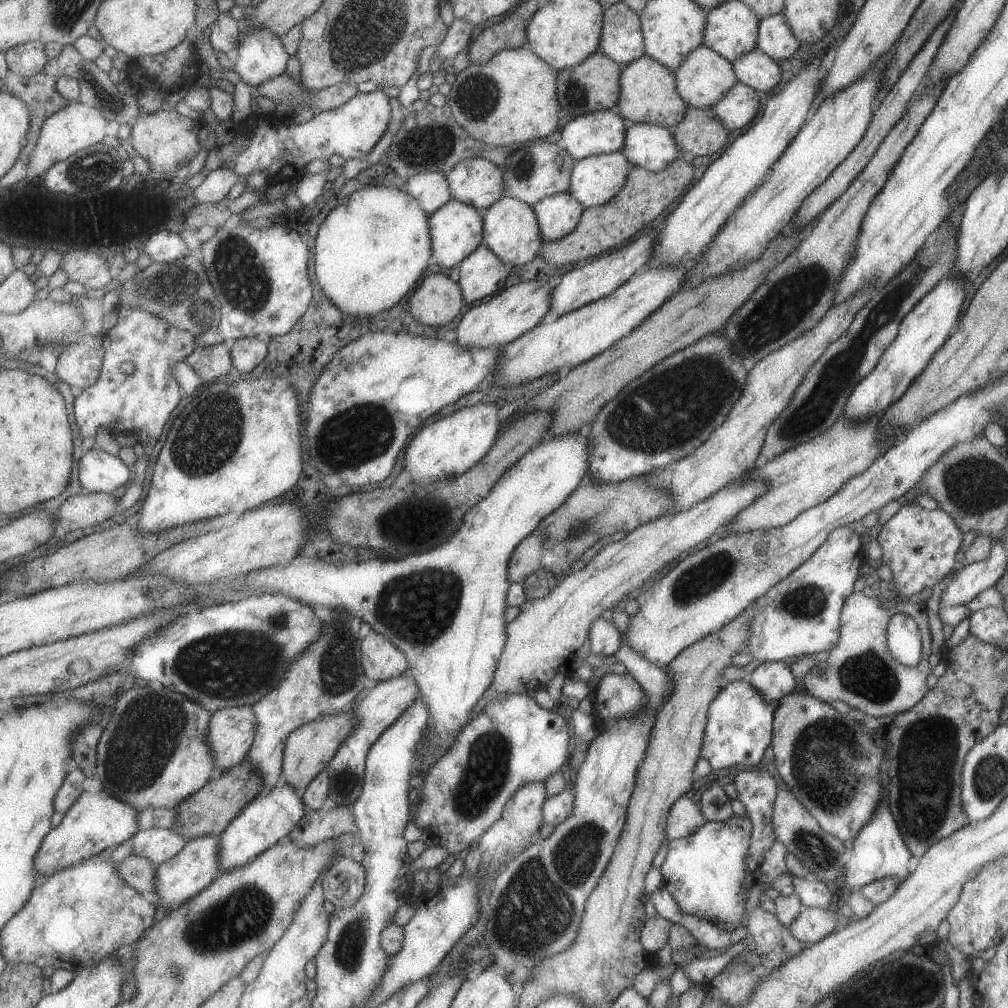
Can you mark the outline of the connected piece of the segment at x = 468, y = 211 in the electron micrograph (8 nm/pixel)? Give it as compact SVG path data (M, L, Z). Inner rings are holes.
M451 199L430 215L435 262L441 267L458 269L459 265L484 244L484 212L472 204Z

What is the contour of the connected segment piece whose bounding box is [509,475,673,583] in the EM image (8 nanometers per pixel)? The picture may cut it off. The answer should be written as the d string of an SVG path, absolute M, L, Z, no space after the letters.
M585 475L579 488L551 515L547 516L533 534L523 539L510 560L509 578L512 583L525 579L541 569L553 571L560 579L570 574L569 568L577 562L593 543L616 531L631 532L650 520L673 509L670 495L653 489L644 478L625 479L618 483L602 483Z

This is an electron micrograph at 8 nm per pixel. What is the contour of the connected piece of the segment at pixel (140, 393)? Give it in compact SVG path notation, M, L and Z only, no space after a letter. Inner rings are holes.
M141 307L118 308L118 313L117 324L104 334L106 355L99 382L84 389L75 399L74 411L84 438L95 440L101 428L108 428L115 434L123 434L123 430L125 433L147 432L150 438L141 445L146 455L137 458L133 467L135 477L125 494L119 498L118 512L121 512L135 506L135 502L143 496L143 482L149 466L147 457L157 438L163 434L163 428L169 422L173 410L181 404L185 395L174 366L187 360L195 348L192 332L171 326L165 319ZM123 362L131 362L135 366L134 373L125 374L121 370Z

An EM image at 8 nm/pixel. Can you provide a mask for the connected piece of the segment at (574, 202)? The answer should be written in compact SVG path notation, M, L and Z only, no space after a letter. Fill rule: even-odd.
M571 191L548 196L534 204L545 242L571 234L581 222L584 207Z

